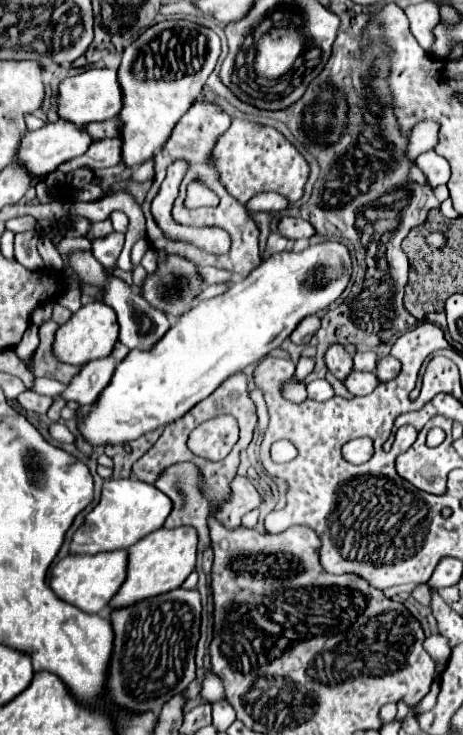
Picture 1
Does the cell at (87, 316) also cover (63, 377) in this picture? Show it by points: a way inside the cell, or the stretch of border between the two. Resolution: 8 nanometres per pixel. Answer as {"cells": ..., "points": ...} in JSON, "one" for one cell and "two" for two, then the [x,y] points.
{"cells":"two","points":[[73,314],[70,320],[66,324],[60,325],[55,332],[52,353],[58,361],[81,368]]}

